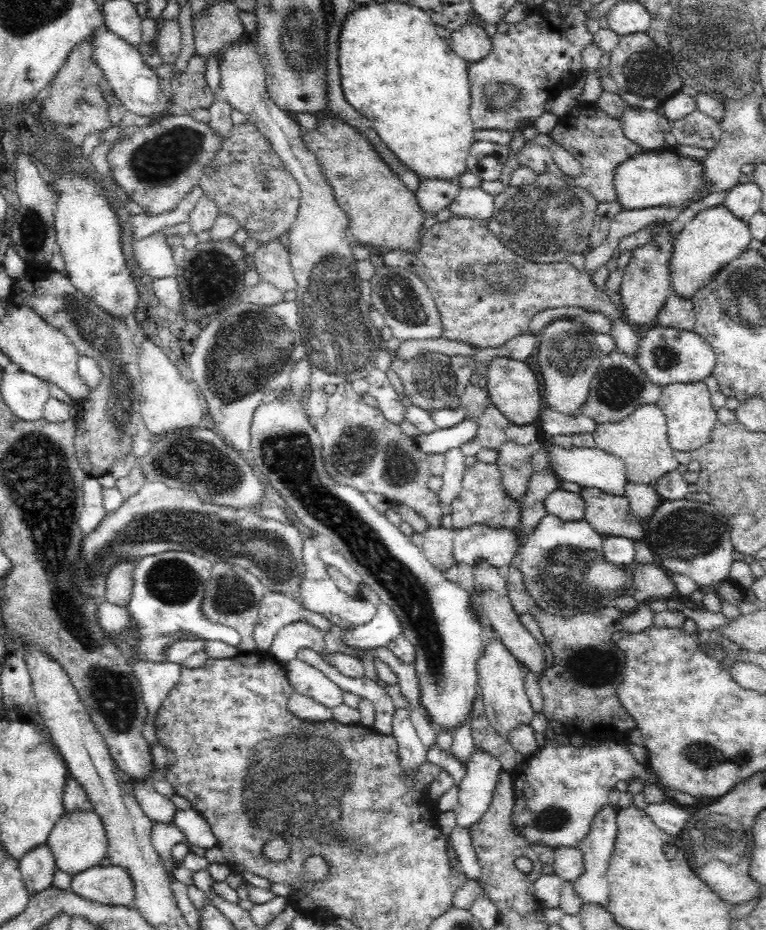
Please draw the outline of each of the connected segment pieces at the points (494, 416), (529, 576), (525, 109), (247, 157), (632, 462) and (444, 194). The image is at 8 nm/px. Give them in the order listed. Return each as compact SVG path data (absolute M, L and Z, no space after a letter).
M493 405L486 408L486 411L476 419L478 425L475 440L482 448L495 450L500 448L507 440L505 428L510 424L509 420Z
M546 513L519 550L518 567L534 604L546 613L564 617L595 613L613 604L612 594L625 593L631 581L626 574L628 567L608 562L603 548L604 539L586 519L564 521Z
M571 6L561 11L550 12L543 7L525 7L525 19L513 25L500 21L497 32L491 36L491 50L484 59L470 63L467 68L471 105L469 116L475 131L506 130L514 132L517 126L528 121L528 126L534 125L543 113L543 104L553 99L564 87L567 87L580 72L582 57L580 52L587 44L593 42L593 34L586 29L586 12L581 6Z
M248 121L233 125L230 137L200 175L199 185L203 196L215 203L217 212L231 216L239 226L248 230L248 236L258 244L268 244L270 240L289 232L298 214L299 184L284 167L280 156L272 150L271 142L255 124Z
M643 405L620 422L598 424L592 434L599 449L622 459L629 484L653 484L679 466L667 439L665 415L657 405Z
M458 178L450 181L422 179L414 193L421 212L436 214L448 207L461 190Z

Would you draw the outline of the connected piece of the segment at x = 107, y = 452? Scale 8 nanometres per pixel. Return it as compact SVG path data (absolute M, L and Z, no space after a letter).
M30 266L26 268L26 274L14 282L11 291L12 299L18 304L32 307L38 315L48 321L54 329L62 332L72 343L79 356L90 356L96 360L102 370L100 384L92 391L92 394L84 398L84 402L77 406L76 432L74 448L76 457L80 461L81 468L90 477L108 475L113 468L114 462L132 451L132 436L138 432L138 422L141 420L141 375L139 372L139 350L133 344L133 336L128 330L124 320L115 320L107 312L96 307L95 304L83 298L72 283L67 279L67 274L60 271Z

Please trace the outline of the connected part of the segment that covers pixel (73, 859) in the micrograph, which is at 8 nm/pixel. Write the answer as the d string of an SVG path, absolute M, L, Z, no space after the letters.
M76 809L74 812L65 812L56 822L56 826L50 831L47 845L55 856L56 868L70 876L76 876L76 873L84 872L84 869L98 866L107 857L107 830L98 813L80 812L80 809Z

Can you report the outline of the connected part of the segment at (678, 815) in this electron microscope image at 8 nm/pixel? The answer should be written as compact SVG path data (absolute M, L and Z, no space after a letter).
M670 801L649 804L645 808L648 817L654 821L658 829L672 838L677 838L689 820L690 814Z

